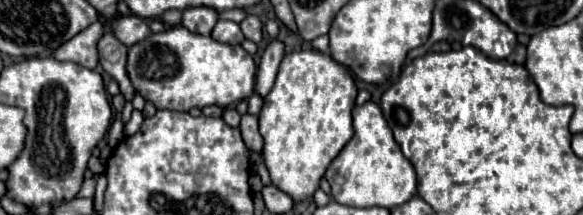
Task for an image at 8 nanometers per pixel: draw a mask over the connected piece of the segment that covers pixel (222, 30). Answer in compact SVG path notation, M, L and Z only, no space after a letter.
M220 19L216 23L216 27L212 29L212 37L220 43L228 43L228 45L236 45L236 43L242 43L244 41L244 35L242 35L242 29L238 23L234 21L224 21Z

